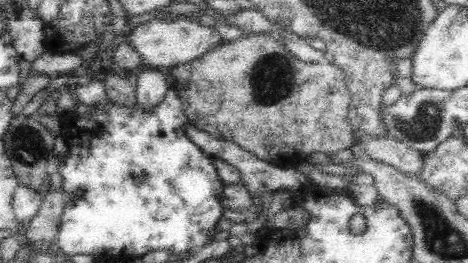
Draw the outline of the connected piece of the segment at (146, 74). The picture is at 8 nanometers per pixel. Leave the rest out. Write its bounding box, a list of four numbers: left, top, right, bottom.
[137,67,170,107]

